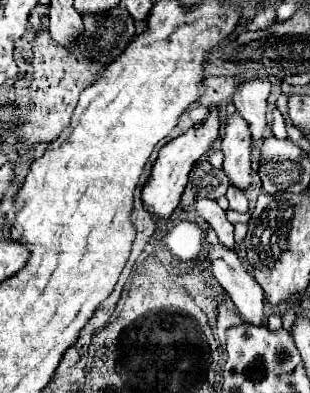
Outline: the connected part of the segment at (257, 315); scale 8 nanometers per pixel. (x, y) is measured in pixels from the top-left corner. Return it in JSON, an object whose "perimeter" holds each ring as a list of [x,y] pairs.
{"perimeter":[[[205,244],[205,250],[209,252],[211,258],[213,276],[229,294],[241,318],[251,324],[263,324],[263,308],[265,308],[263,290],[255,282],[255,278],[243,268],[237,254],[221,244]]]}

